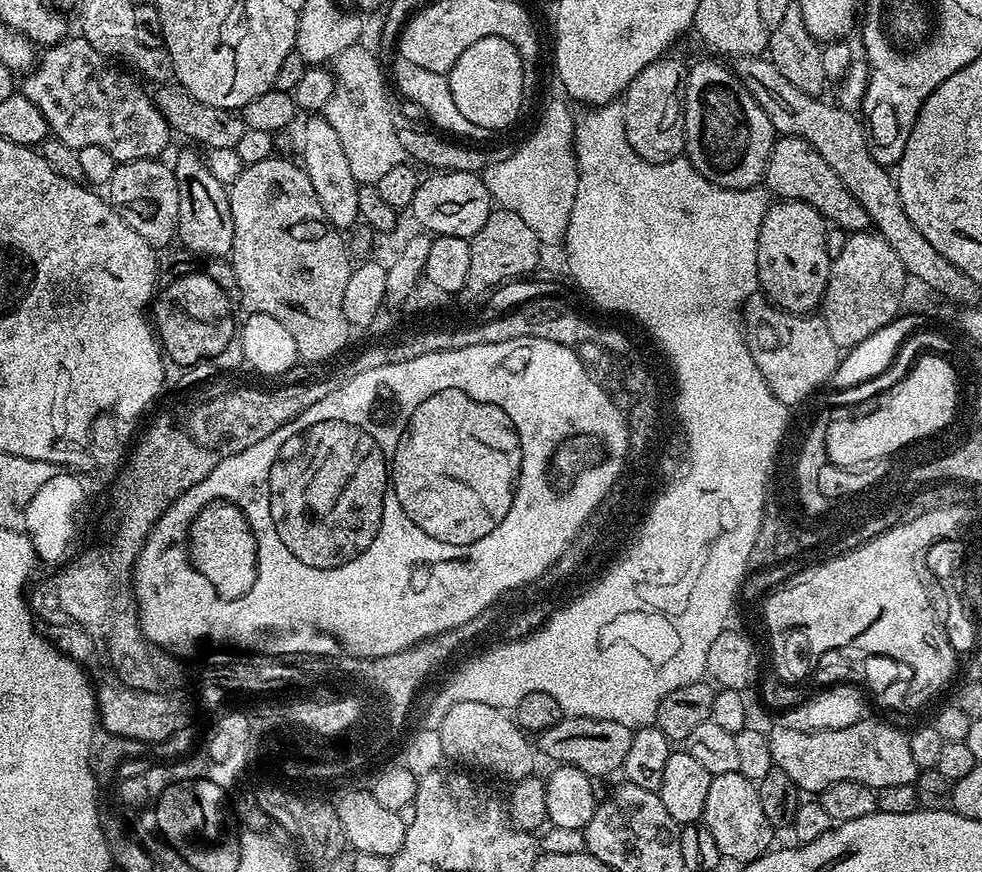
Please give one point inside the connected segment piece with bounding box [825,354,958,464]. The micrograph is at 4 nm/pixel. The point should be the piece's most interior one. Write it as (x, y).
(917, 403)

